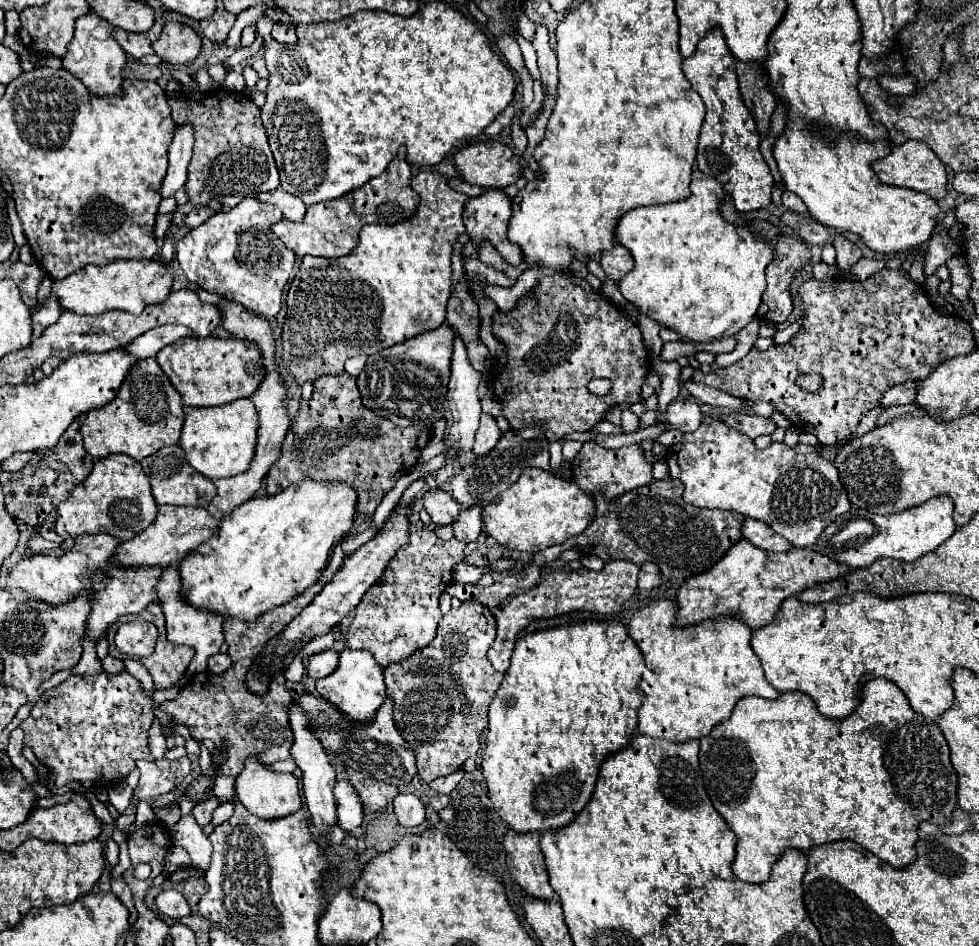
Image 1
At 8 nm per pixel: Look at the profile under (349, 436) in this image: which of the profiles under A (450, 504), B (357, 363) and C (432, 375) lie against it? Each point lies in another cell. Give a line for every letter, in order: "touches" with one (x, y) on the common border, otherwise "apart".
A: apart
B: touches (349, 374)
C: touches (364, 403)

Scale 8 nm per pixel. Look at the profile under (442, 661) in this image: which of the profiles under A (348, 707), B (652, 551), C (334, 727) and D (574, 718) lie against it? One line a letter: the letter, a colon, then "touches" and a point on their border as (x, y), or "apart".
A: touches (385, 684)
B: touches (478, 602)
C: touches (402, 736)
D: touches (488, 708)

